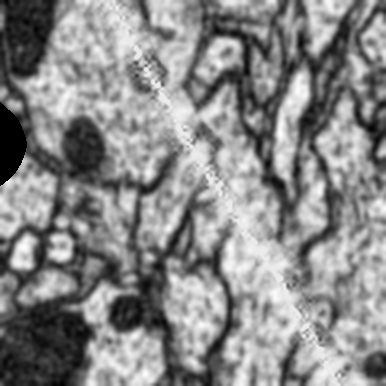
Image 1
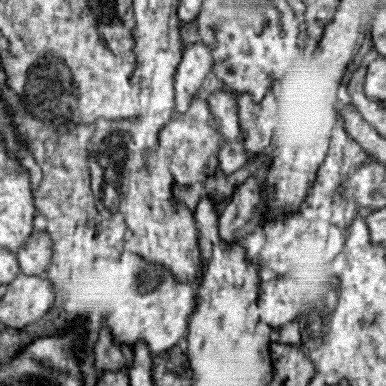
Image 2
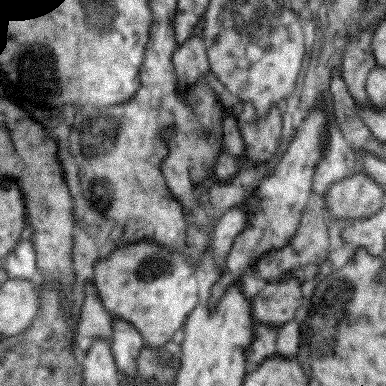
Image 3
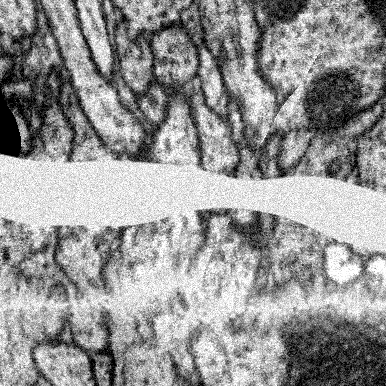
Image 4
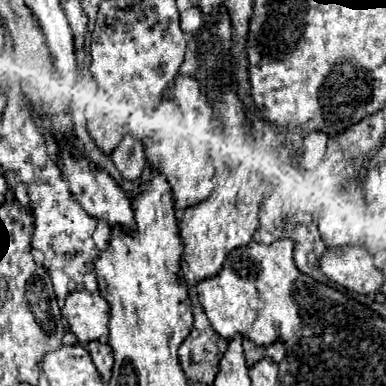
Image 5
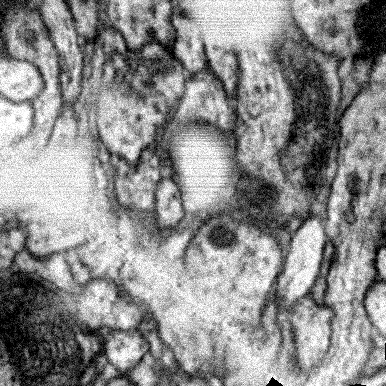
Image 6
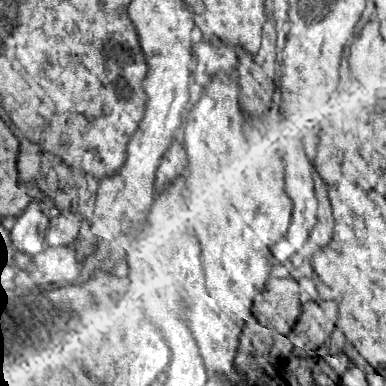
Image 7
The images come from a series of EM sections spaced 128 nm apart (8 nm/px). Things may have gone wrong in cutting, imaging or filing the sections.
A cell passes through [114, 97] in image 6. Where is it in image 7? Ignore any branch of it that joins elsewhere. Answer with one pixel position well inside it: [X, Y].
[225, 1]

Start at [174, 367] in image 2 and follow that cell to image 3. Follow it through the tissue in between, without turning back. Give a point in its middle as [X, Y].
[163, 364]

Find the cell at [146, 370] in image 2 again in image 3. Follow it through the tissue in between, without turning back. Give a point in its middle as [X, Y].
[126, 343]

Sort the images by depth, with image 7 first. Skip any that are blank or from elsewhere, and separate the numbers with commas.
7, 1, 4, 5, 2, 3, 6

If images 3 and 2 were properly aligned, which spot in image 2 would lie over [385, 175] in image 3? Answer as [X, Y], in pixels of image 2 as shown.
[379, 174]

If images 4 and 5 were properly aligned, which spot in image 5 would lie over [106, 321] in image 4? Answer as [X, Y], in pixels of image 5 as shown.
[102, 312]

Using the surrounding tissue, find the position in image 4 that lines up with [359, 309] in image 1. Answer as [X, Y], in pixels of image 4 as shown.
[6, 338]

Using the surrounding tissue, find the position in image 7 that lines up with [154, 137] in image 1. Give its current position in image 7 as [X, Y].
[112, 107]

